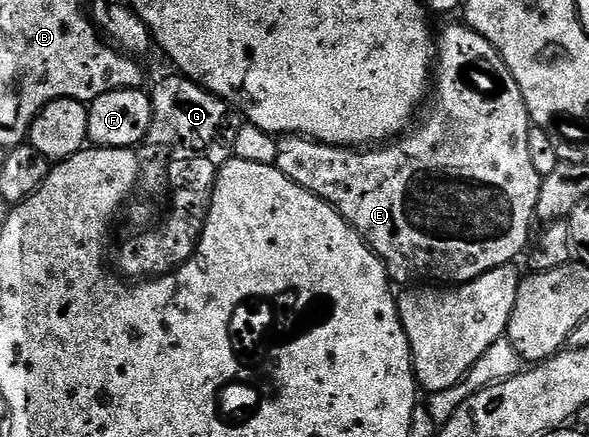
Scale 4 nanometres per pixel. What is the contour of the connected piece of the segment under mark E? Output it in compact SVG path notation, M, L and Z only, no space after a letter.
M458 21L454 27L445 27L441 31L441 36L439 34L436 36L435 90L431 95L431 103L432 99L433 112L426 117L422 127L415 128L416 126L414 126L412 130L402 134L396 141L390 142L388 145L378 146L376 149L332 147L330 143L318 143L315 139L299 135L286 135L277 139L275 166L279 169L279 173L283 173L283 177L295 181L295 185L307 189L307 193L317 195L324 203L332 203L339 214L362 235L365 244L380 257L382 263L385 264L386 271L389 272L390 280L394 284L417 285L425 280L436 281L441 285L470 283L471 280L478 279L480 275L491 269L499 269L503 265L513 263L516 260L516 255L521 250L524 252L531 243L529 226L535 223L539 189L543 177L539 173L535 173L535 165L531 165L531 153L528 152L527 133L531 126L529 110L523 101L523 93L519 89L515 77L507 69L503 57L494 49L491 41L487 41L487 37L483 37L464 22Z

